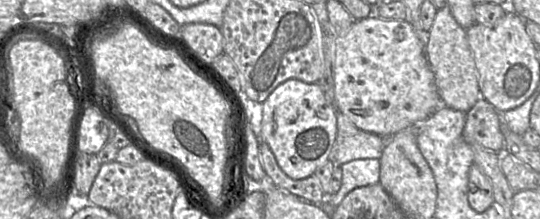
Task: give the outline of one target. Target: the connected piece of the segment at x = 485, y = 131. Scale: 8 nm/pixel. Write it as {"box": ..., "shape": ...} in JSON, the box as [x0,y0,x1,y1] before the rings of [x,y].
{"box":[463,98,505,152],"shape":[[[484,98],[465,113],[463,138],[470,145],[481,145],[495,152],[504,148],[505,137],[501,131],[497,109]]]}

